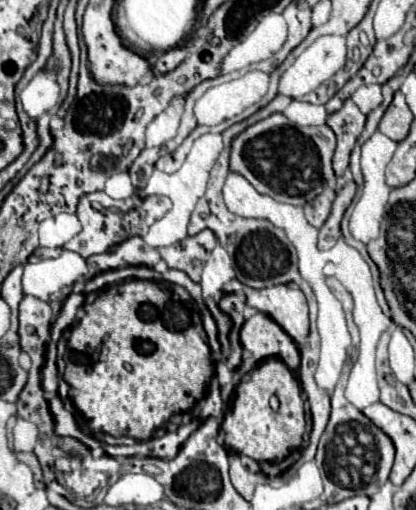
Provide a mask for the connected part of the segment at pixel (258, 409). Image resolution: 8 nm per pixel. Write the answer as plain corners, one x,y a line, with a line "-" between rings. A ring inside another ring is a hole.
275,356
265,358
263,362
259,362
255,366
255,370
249,374
249,380
243,380
237,384
235,388
235,398
231,408
225,414
223,420
223,432
225,432
225,446
235,448
237,454
245,454
251,456
253,460
277,460
277,458
287,458
289,450
293,446
299,446
303,442
303,434
305,434
305,412
303,412
303,400
301,400
301,388
299,382
293,378
291,370
285,366
285,362
281,362
-
277,396
279,400
279,408
273,410
269,406
269,398

